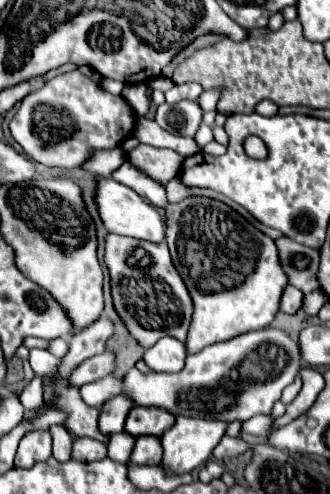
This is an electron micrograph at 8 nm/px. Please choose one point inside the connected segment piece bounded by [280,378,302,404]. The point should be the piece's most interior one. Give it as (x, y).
(290, 392)

